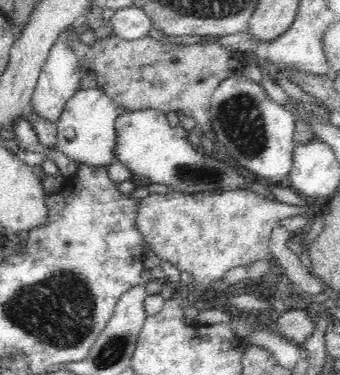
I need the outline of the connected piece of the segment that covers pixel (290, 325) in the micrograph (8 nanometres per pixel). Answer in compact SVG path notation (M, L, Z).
M291 309L277 318L279 333L287 341L302 345L311 337L316 326L310 309Z

